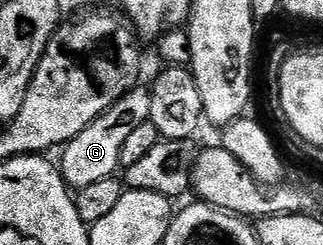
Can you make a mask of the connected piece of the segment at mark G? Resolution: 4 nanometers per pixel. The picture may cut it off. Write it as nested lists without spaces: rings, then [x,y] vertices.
[[[137,88],[131,90],[126,96],[122,96],[94,124],[82,128],[74,140],[70,140],[63,147],[64,155],[58,158],[58,169],[64,182],[73,191],[89,187],[97,180],[106,180],[113,177],[121,169],[119,156],[125,147],[129,135],[133,134],[142,124],[150,120],[151,93],[147,89]]]

